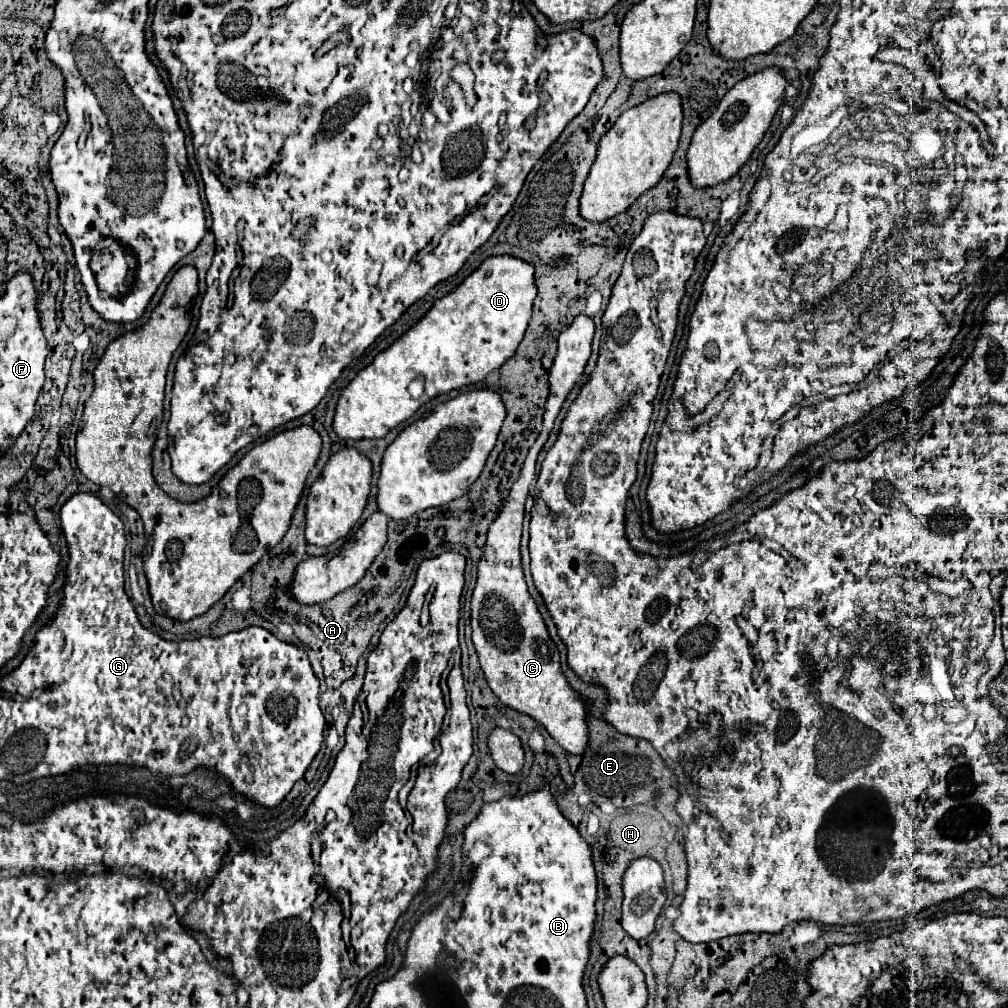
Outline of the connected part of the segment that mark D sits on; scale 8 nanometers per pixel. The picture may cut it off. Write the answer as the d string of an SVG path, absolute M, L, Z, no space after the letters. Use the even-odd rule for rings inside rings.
M511 254L503 256L491 256L487 258L473 274L469 274L453 292L443 296L433 304L433 308L413 326L409 328L399 340L395 340L387 350L379 352L375 360L365 366L341 392L341 398L337 402L333 428L339 438L383 438L387 430L393 430L401 422L409 420L419 406L429 402L431 398L463 388L467 384L475 384L487 378L493 370L501 368L501 364L511 358L523 340L523 334L531 320L531 308L533 300L537 296L537 284L535 284L535 266L519 260ZM415 378L423 378L425 392L419 398L413 398L409 394L409 384Z

